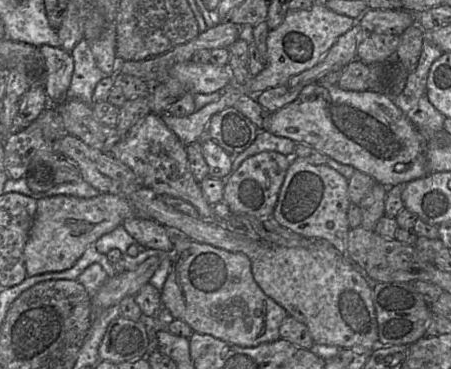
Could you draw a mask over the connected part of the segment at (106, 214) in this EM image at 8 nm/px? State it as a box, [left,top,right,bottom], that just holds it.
[24,193,139,276]

